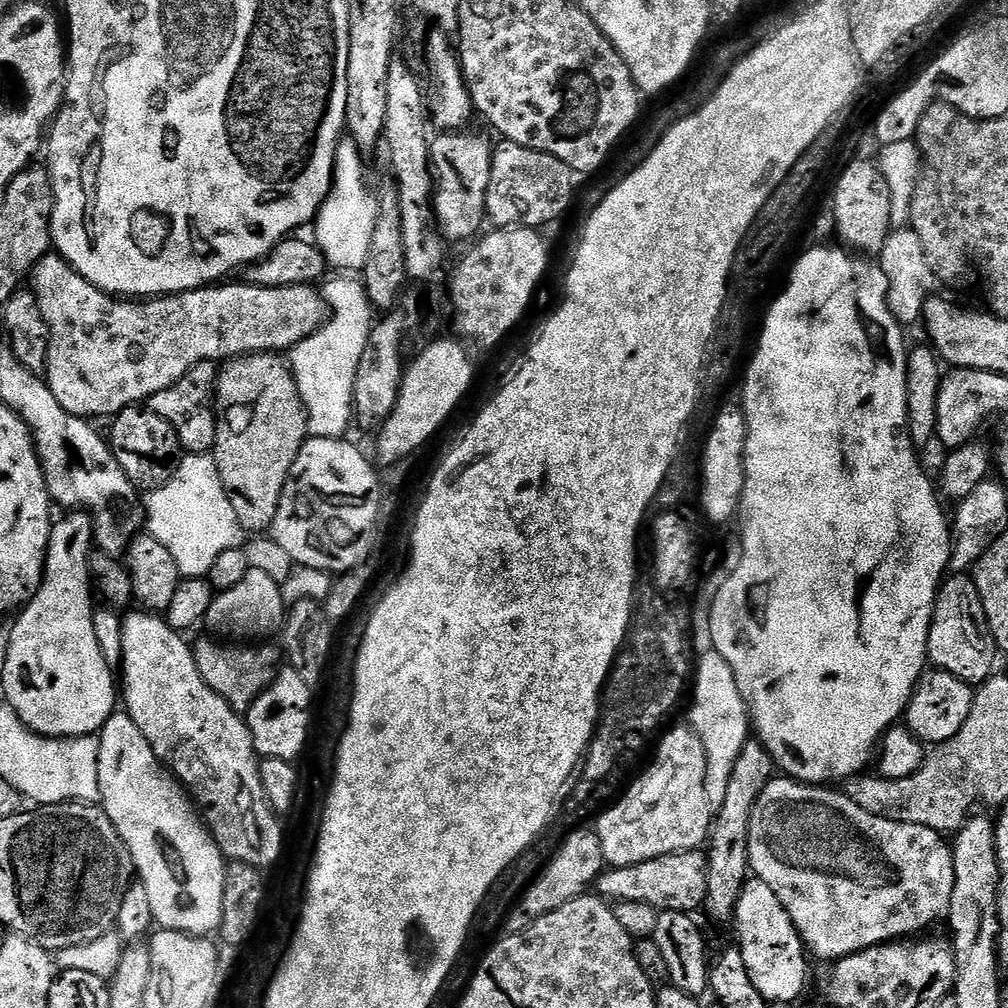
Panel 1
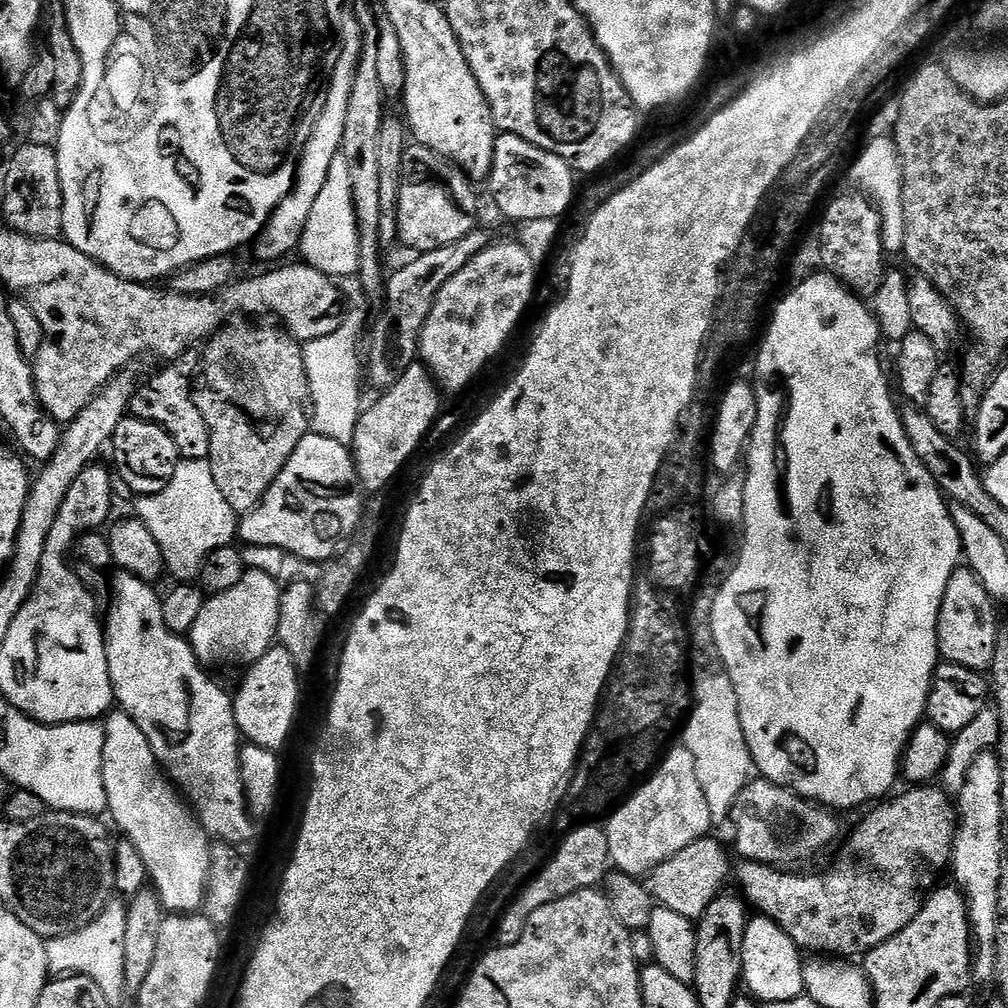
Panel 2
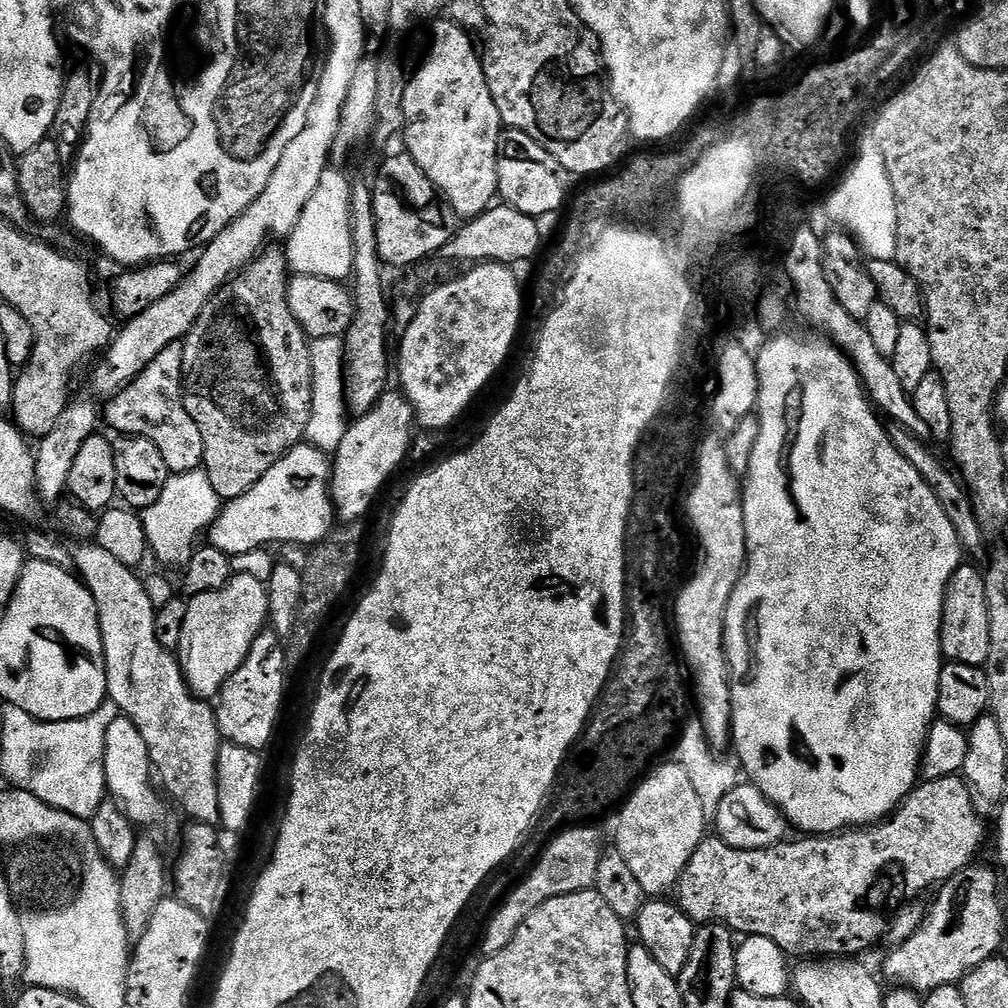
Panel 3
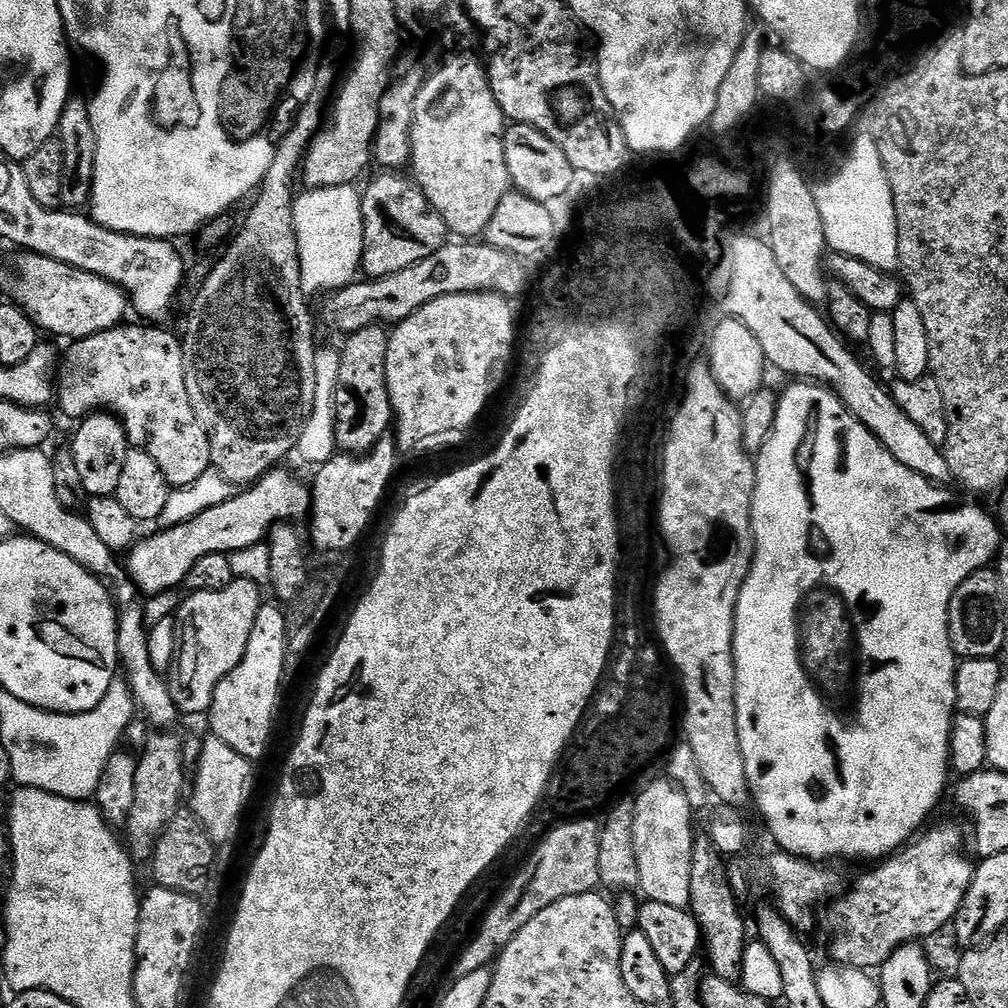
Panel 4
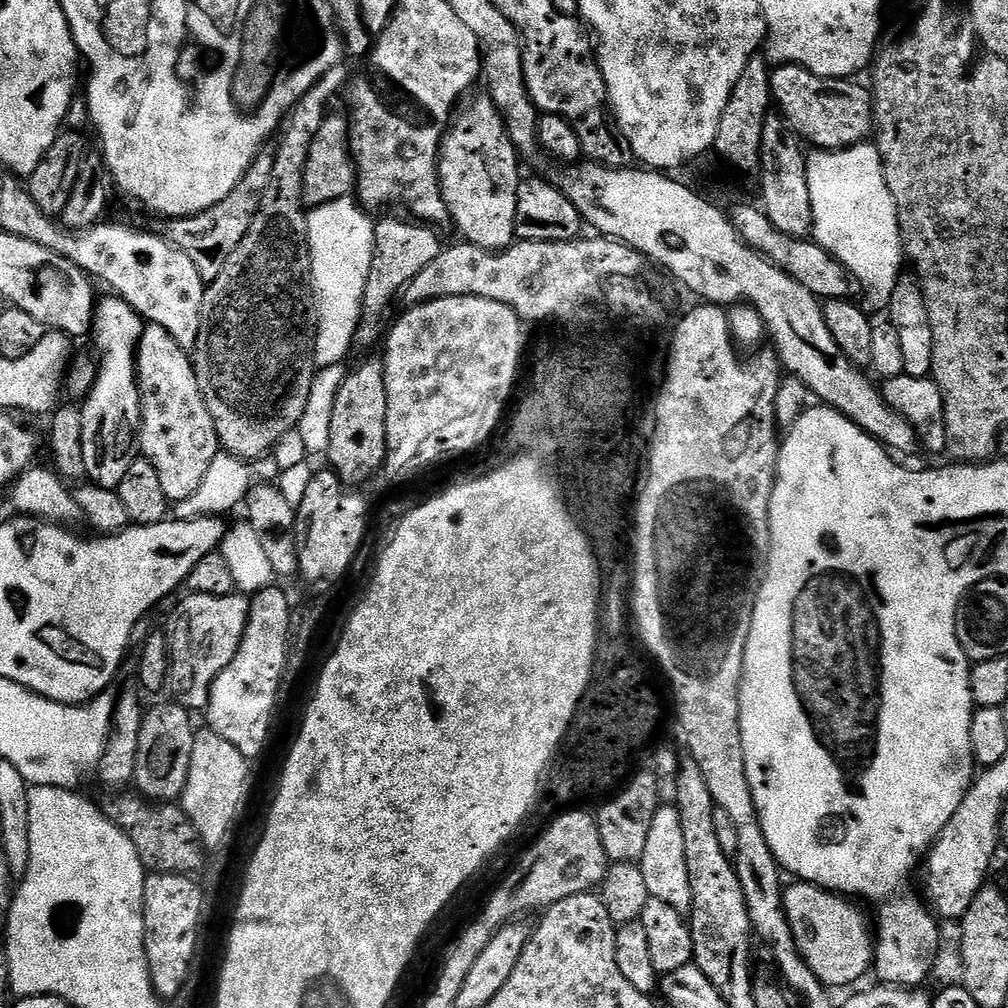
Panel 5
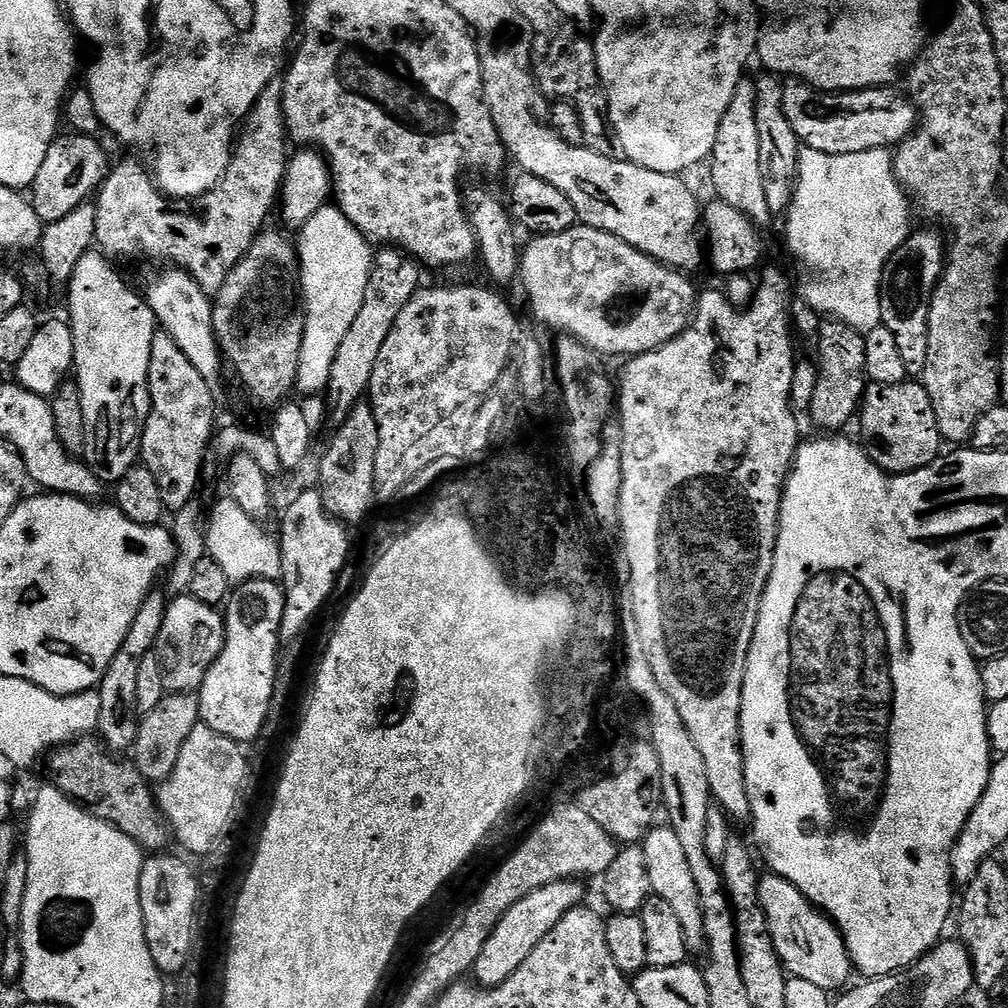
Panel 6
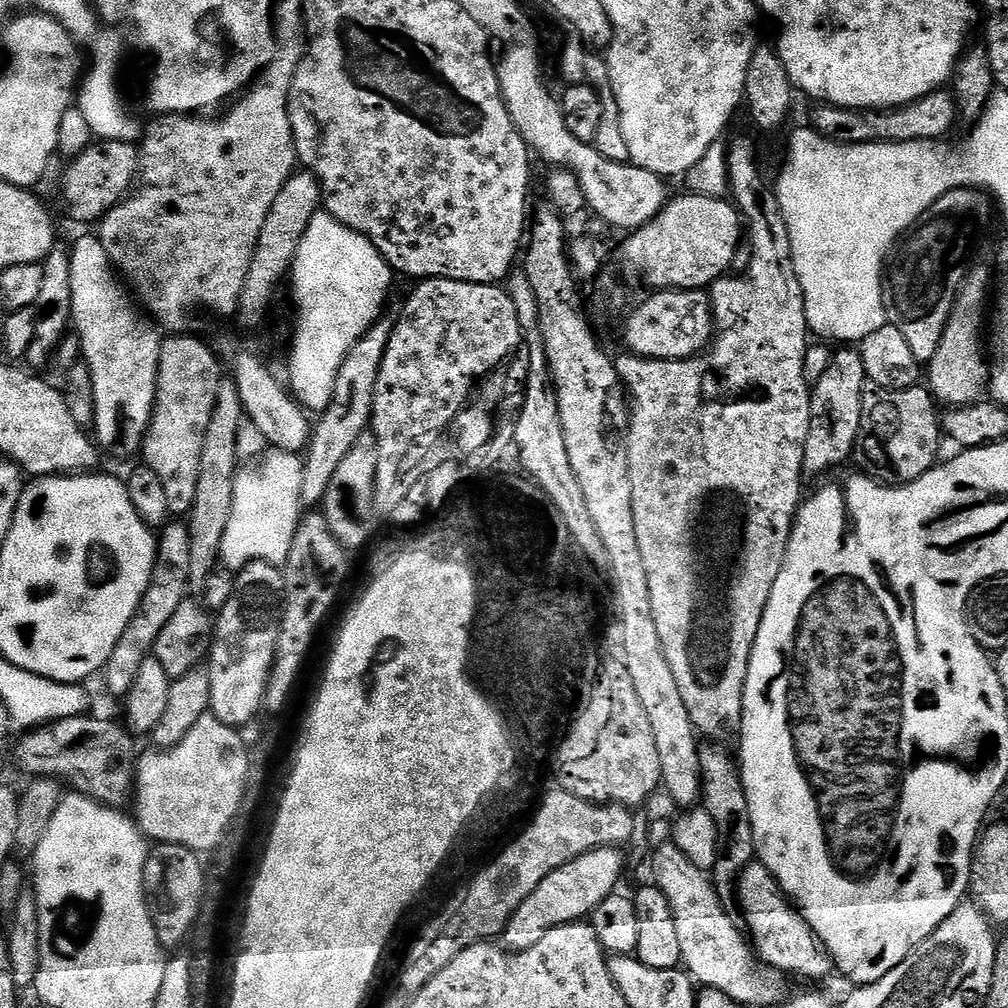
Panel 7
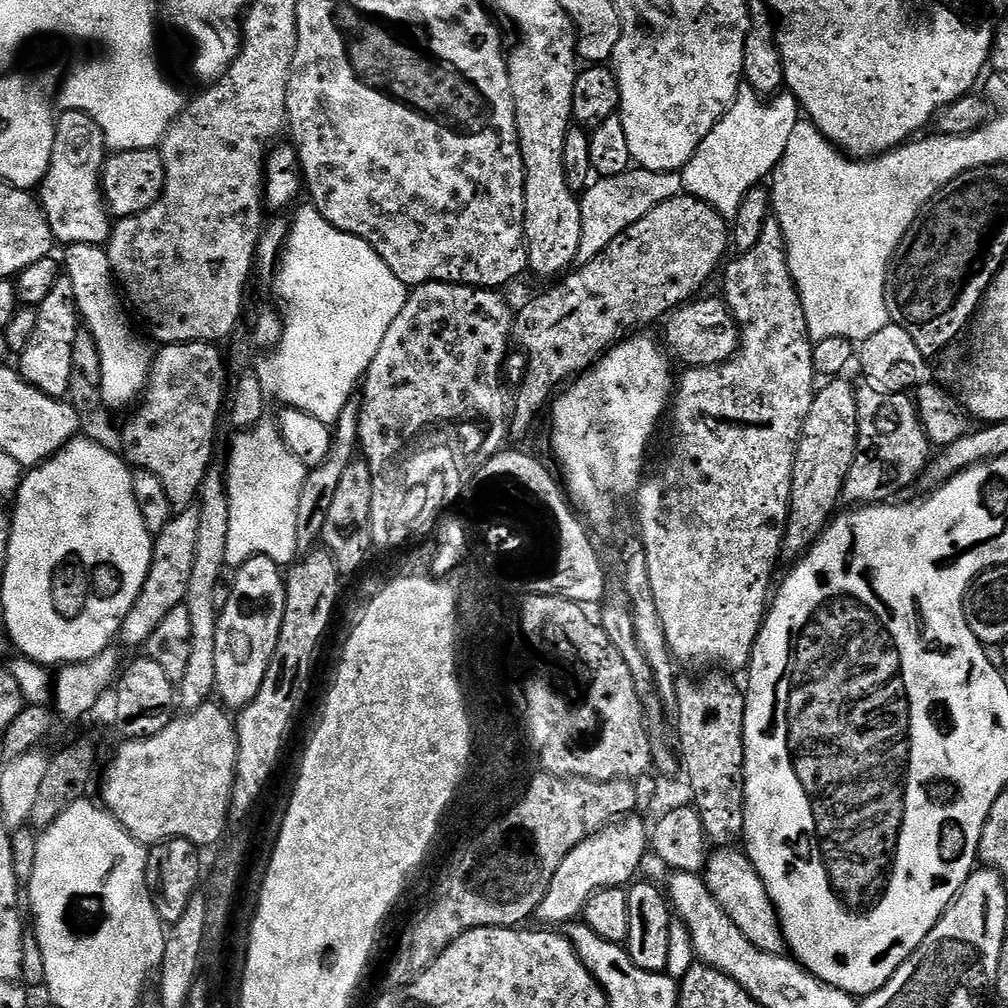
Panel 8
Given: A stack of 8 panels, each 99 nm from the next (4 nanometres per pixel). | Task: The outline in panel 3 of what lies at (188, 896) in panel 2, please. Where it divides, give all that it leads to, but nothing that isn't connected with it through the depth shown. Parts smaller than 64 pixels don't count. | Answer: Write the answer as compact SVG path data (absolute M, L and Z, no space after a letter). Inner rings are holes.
M123 714L117 715L116 720L110 722L110 730L106 730L104 783L107 791L132 819L133 824L156 824L163 818L164 804L160 801L161 793L154 783L154 769L152 760L148 757L146 741L143 740L142 734L138 734L138 726L134 726L134 722L130 722Z

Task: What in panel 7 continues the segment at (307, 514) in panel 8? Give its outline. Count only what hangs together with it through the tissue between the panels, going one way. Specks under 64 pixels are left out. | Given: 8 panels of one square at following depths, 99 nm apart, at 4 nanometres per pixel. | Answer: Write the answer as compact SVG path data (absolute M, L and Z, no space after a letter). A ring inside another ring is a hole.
M382 316L363 338L347 352L338 376L334 378L334 392L330 394L330 404L315 417L311 425L311 436L308 440L306 455L302 463L302 490L300 506L304 510L316 510L323 505L324 495L328 489L330 478L338 470L342 458L354 446L354 442L369 431L372 423L372 407L374 406L374 386L378 382L378 370L385 357L386 346L392 333L393 319Z

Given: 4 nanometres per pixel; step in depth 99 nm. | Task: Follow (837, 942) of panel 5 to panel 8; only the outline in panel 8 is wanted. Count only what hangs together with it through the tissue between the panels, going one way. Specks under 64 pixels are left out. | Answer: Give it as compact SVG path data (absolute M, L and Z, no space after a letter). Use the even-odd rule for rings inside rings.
M736 846L716 848L709 855L702 875L710 894L714 894L722 910L726 910L730 922L734 922L734 926L738 926L738 930L742 930L742 934L746 934L746 938L750 938L750 942L758 946L758 950L766 950L770 954L781 954L785 951L780 916L776 913L774 902L766 890L766 882L762 882L758 865L750 862L747 851Z

